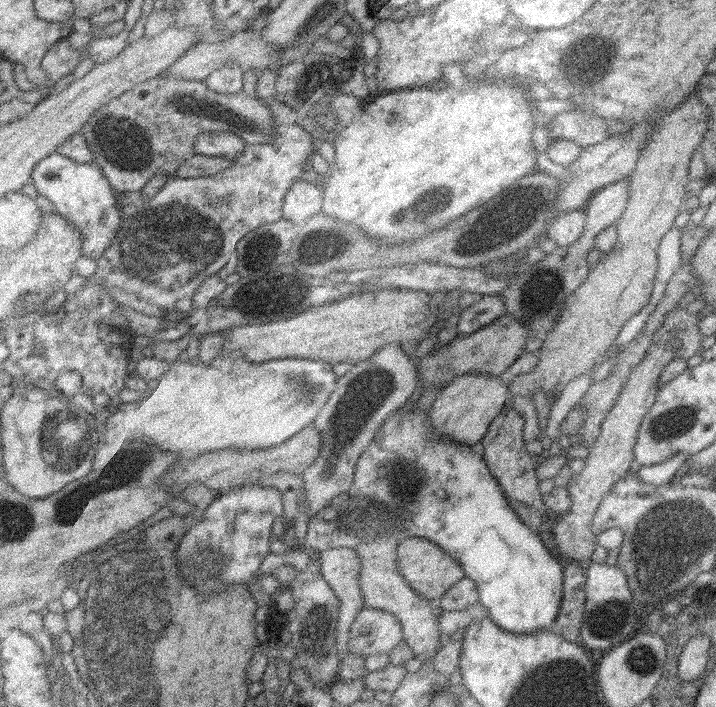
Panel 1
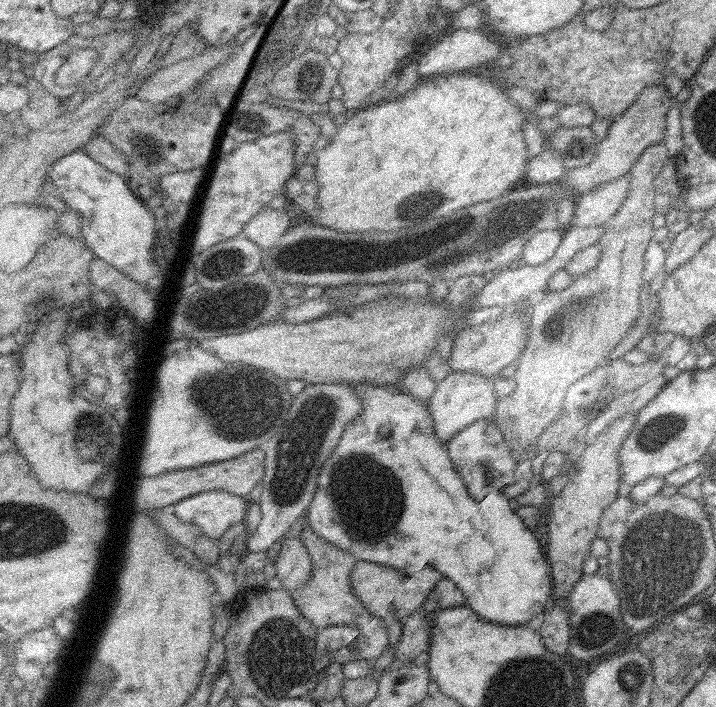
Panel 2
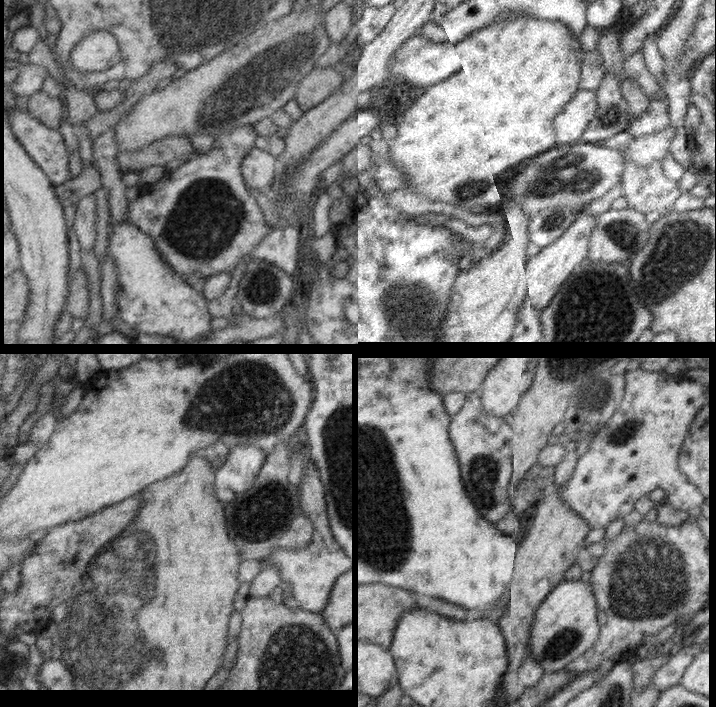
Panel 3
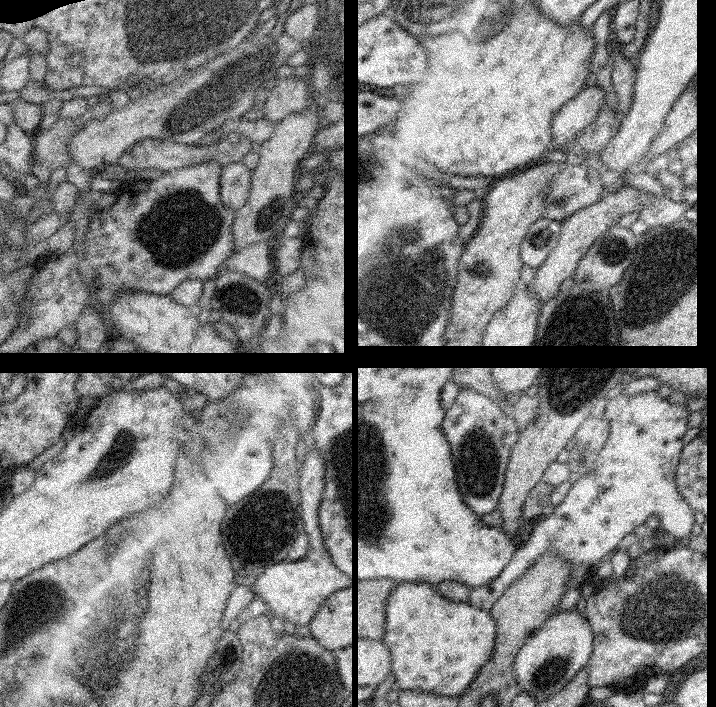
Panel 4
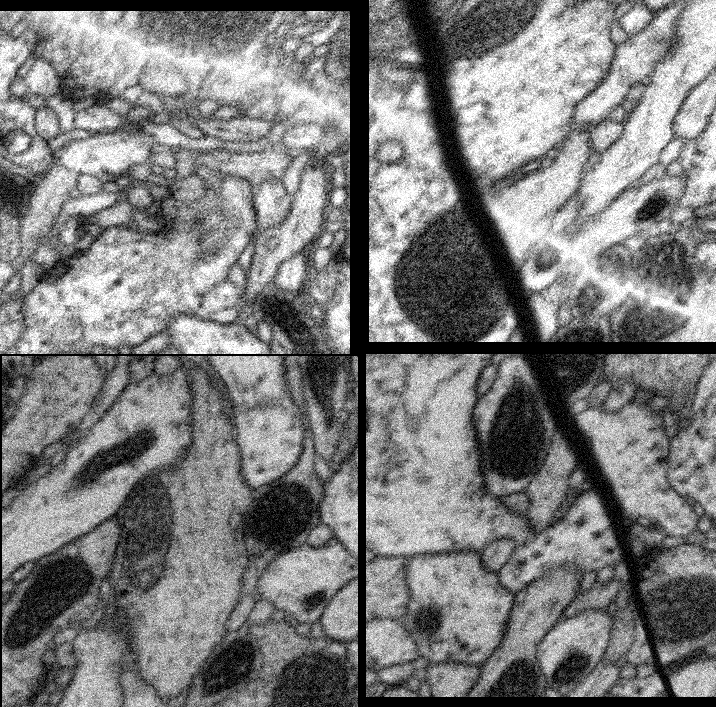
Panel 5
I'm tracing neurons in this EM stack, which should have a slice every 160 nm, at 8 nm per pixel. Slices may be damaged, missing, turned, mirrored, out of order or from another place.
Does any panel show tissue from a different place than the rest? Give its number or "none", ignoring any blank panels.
none

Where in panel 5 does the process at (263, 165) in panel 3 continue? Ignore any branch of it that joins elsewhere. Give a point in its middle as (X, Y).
(273, 204)

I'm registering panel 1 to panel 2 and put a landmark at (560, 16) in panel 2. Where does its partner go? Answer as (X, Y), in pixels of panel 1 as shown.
(587, 0)

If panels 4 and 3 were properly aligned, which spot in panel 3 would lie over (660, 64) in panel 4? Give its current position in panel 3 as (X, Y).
(672, 52)

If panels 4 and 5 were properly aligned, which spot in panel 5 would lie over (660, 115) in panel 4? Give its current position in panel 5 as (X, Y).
(665, 121)

